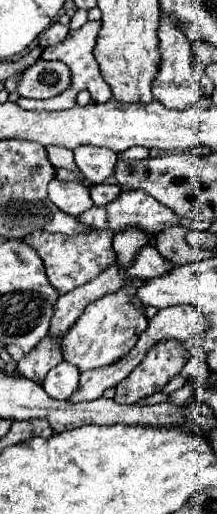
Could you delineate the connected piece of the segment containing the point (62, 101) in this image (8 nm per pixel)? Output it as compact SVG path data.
M87 21L81 29L77 29L77 31L69 31L69 35L67 35L67 39L65 41L61 41L59 45L53 45L53 47L45 47L43 49L43 53L41 53L41 59L57 59L57 61L63 61L69 69L71 69L71 85L69 85L69 89L65 89L63 93L59 93L57 97L51 97L51 99L47 99L47 101L35 101L35 103L31 103L29 99L19 99L17 103L23 107L23 109L31 109L31 111L59 111L59 109L69 109L69 107L73 107L75 105L75 97L77 97L77 93L81 91L81 89L87 89L89 93L91 93L91 97L93 97L93 101L95 103L105 103L105 101L109 101L113 95L111 95L111 89L109 89L109 85L103 81L103 77L101 77L101 73L99 73L99 67L97 67L97 61L95 61L95 57L93 57L93 47L95 47L95 39L97 39L97 33L99 33L99 29L101 29L101 21Z

